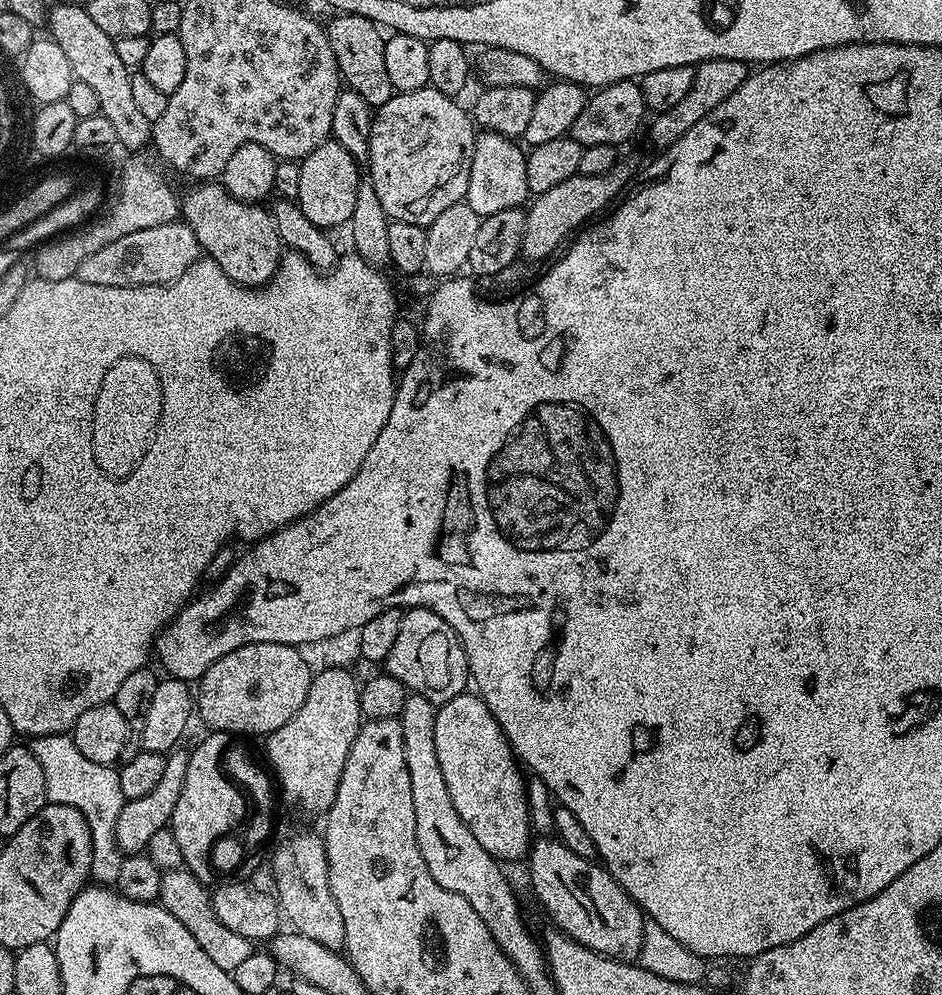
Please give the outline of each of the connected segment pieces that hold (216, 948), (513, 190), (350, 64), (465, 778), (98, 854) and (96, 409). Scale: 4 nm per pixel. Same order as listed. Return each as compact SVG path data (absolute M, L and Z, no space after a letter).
M187 867L175 868L173 872L165 872L161 875L158 902L167 912L174 914L174 918L178 918L178 922L182 922L182 926L186 926L186 930L190 930L190 934L197 940L198 946L202 946L202 950L206 950L208 957L220 969L231 973L234 966L239 966L243 960L250 958L250 954L254 950L253 941L247 940L239 934L231 933L218 920L214 914L209 885L201 882L194 873L188 871Z
M481 131L474 142L474 158L470 162L470 182L464 195L470 210L474 210L474 214L483 218L490 214L498 214L501 210L521 207L529 196L526 186L525 149L513 137Z
M353 12L333 15L333 20L326 24L330 50L334 50L336 68L343 83L351 91L360 95L373 109L381 108L394 95L390 77L386 75L385 33L381 25L370 18L362 18Z
M465 690L460 695L450 698L450 702L437 707L434 747L438 749L438 762L442 765L442 775L446 777L446 786L450 790L454 810L458 810L458 818L466 822L470 834L478 838L482 850L486 850L501 862L516 860L519 856L521 859L534 839L532 822L528 814L528 795L524 789L526 776L518 763L516 753L508 745L508 736L500 729L494 714L490 714L486 702L479 694Z
M68 734L37 736L31 741L30 747L34 758L38 758L38 766L42 766L42 778L46 778L48 803L74 806L74 810L86 818L86 826L90 826L91 879L100 886L115 885L125 857L116 841L118 814L122 814L125 802L119 771L111 764L90 762L90 758L85 758L78 746L74 746Z
M127 356L102 378L100 389L92 401L92 462L103 475L122 480L142 462L162 414L162 382L160 375L137 356Z

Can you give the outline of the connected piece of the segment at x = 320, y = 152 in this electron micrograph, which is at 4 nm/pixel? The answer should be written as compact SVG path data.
M331 138L299 161L299 165L302 178L295 203L300 206L302 213L314 226L323 230L331 230L339 224L347 225L354 214L358 186L362 183L361 165L341 144Z

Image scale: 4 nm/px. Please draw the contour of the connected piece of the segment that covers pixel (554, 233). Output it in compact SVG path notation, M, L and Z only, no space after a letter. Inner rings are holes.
M617 162L613 168L606 170L606 174L577 174L566 178L566 182L560 183L559 186L546 190L546 194L535 197L524 213L526 234L522 234L520 247L523 259L547 261L573 233L583 228L589 220L601 215L629 187L628 179L631 176L633 179L634 168L632 172L630 165Z

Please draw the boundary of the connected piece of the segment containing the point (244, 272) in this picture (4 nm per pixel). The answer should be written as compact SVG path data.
M200 182L182 196L183 223L194 230L203 255L227 274L235 284L245 288L267 285L278 270L282 243L275 218L267 207L247 204L230 194L220 182Z

